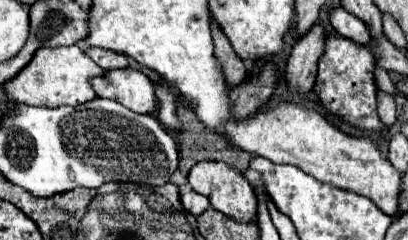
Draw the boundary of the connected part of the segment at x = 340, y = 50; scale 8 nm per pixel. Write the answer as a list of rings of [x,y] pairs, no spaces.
[[[338,33],[326,35],[324,53],[318,59],[318,77],[314,83],[314,91],[332,115],[348,121],[352,127],[360,131],[382,131],[382,123],[376,111],[376,81],[374,81],[374,53],[370,47],[358,45],[352,39],[346,39]]]

